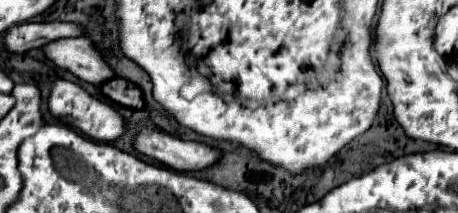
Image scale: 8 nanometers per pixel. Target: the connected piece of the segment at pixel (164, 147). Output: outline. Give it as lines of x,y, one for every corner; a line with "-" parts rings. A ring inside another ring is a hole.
140,125
134,147
150,159
156,159
176,171
202,171
216,165
222,157
220,149
206,143
182,141
146,125

